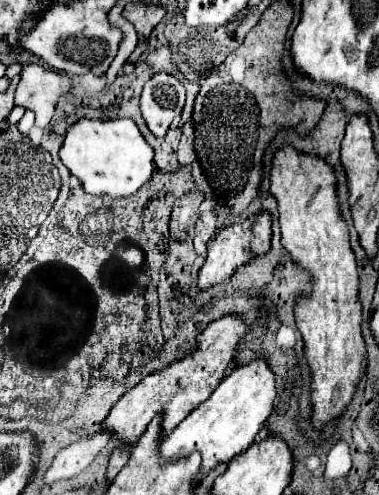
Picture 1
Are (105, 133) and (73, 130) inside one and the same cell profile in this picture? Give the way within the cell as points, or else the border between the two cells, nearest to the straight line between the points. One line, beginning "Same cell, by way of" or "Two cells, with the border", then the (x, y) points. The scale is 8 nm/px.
Same cell, by way of (94, 140)

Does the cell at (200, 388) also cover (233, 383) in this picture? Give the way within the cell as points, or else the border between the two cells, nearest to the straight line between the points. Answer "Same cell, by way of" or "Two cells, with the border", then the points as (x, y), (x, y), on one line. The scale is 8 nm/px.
Two cells, with the border (190, 414), (201, 403), (209, 399), (211, 393), (217, 389), (219, 383), (222, 383), (226, 372), (229, 371), (234, 363)

